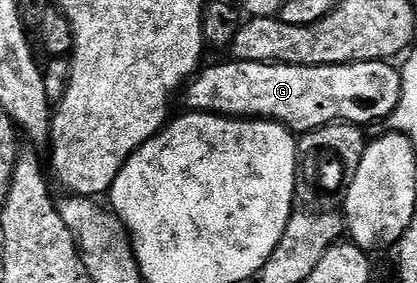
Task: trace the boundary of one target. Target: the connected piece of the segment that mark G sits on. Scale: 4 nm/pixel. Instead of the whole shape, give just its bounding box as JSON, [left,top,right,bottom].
[184,60,401,132]

